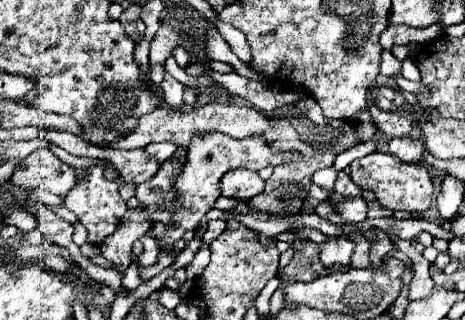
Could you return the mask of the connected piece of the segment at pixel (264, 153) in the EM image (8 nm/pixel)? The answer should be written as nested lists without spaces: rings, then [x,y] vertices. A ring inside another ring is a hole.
[[[203,131],[203,133],[195,133],[191,145],[189,145],[189,161],[185,163],[181,175],[177,177],[177,183],[175,183],[175,193],[177,193],[177,199],[175,201],[169,201],[167,203],[167,211],[171,213],[171,221],[165,223],[167,225],[167,233],[159,235],[157,241],[159,245],[171,253],[173,253],[173,247],[179,239],[183,239],[183,235],[187,231],[193,231],[195,227],[199,227],[201,223],[201,217],[213,209],[213,203],[217,201],[217,197],[221,195],[221,177],[233,169],[253,169],[253,171],[259,171],[267,165],[281,165],[281,161],[289,161],[289,157],[293,155],[299,155],[299,153],[291,153],[291,151],[283,151],[279,155],[273,157],[271,149],[267,147],[265,139],[263,137],[245,137],[245,139],[233,139],[233,137],[227,137],[223,133],[217,133],[217,131]],[[175,207],[181,207],[183,211],[173,211]]]

